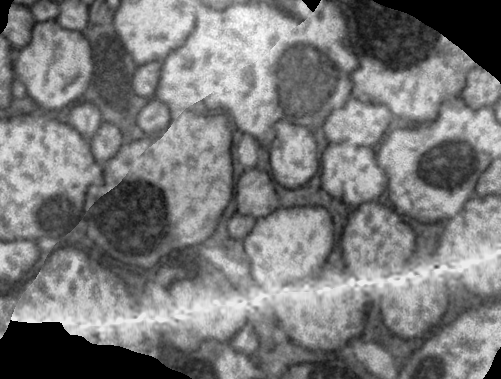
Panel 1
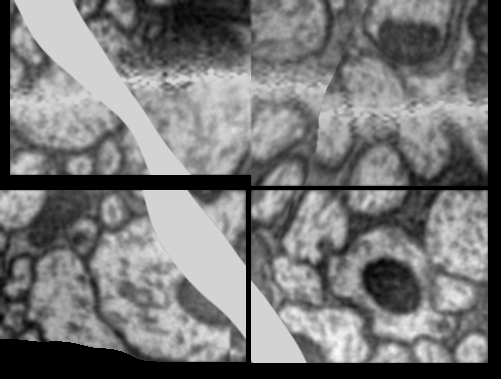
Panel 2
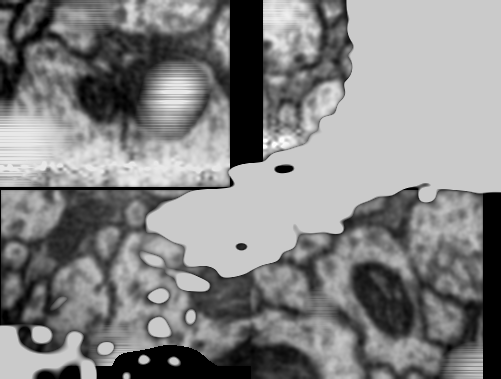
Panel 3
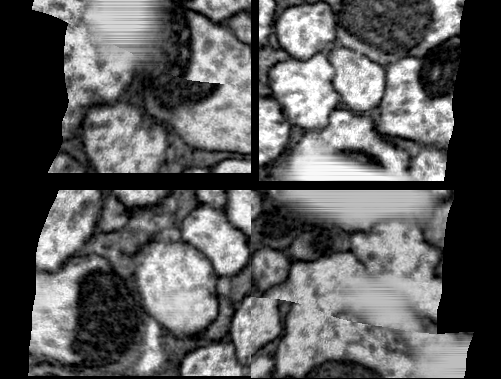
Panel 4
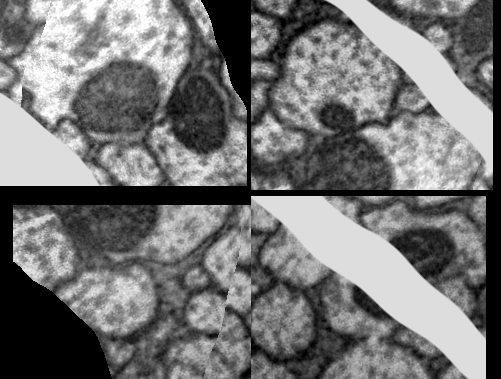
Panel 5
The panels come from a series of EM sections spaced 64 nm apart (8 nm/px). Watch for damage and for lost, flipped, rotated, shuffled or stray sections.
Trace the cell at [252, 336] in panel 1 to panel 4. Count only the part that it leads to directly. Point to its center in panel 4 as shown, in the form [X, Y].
[113, 214]

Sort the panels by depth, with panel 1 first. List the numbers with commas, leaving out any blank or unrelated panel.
1, 3, 2, 5, 4

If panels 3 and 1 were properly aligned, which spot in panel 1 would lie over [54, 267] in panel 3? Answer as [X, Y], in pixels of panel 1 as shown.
[114, 27]

